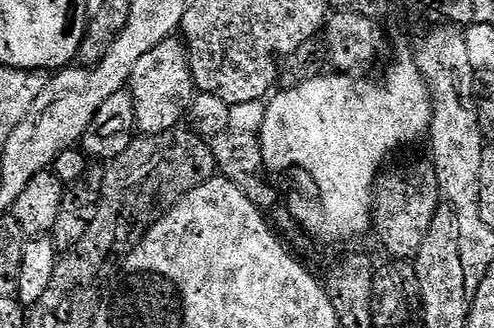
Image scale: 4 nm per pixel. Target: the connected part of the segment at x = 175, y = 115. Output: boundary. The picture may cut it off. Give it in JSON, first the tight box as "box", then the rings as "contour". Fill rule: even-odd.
{"box":[133,36,193,135],"contour":[[[178,36],[169,37],[156,52],[157,62],[147,70],[133,85],[133,106],[138,126],[145,129],[146,134],[156,135],[178,128],[183,117],[183,103],[192,104],[193,77],[186,55],[186,47]]]}

